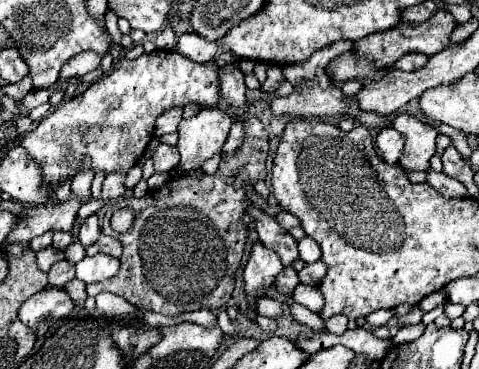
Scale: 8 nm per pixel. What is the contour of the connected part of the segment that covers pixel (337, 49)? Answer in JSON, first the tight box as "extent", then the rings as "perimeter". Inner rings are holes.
{"extent":[271,40,389,128],"perimeter":[[[351,40],[333,42],[333,44],[325,46],[323,50],[315,50],[305,64],[289,64],[289,66],[285,66],[283,70],[291,70],[291,72],[287,72],[287,80],[291,80],[293,92],[289,96],[279,96],[279,98],[271,100],[271,114],[273,116],[293,116],[293,118],[333,118],[333,116],[347,114],[347,116],[357,118],[361,124],[371,124],[371,128],[389,126],[389,120],[385,116],[377,116],[373,112],[361,112],[357,108],[357,104],[351,100],[351,96],[343,96],[341,90],[323,72],[323,66],[327,64],[327,60],[331,56],[347,52],[353,46],[355,46],[355,42],[351,42]],[[295,70],[299,70],[299,72],[295,72]]]}

